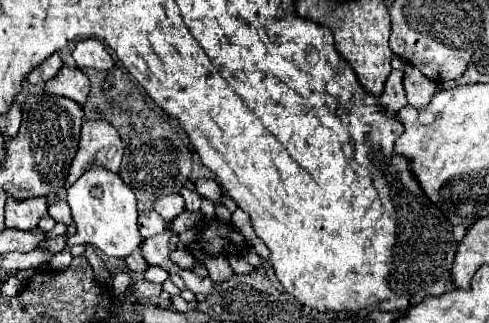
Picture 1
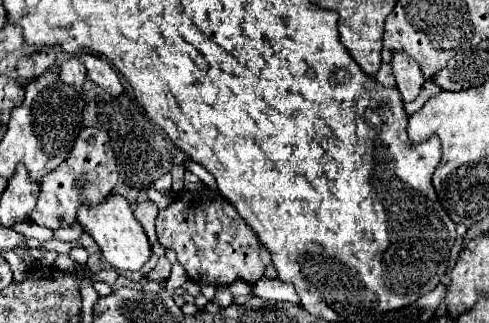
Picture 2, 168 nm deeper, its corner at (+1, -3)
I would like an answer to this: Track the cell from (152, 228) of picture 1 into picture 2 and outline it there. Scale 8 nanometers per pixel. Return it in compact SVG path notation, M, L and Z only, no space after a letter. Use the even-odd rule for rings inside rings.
M145 201L141 205L135 207L135 217L137 221L143 225L149 241L153 243L155 241L155 217L157 217L157 205L153 201Z

